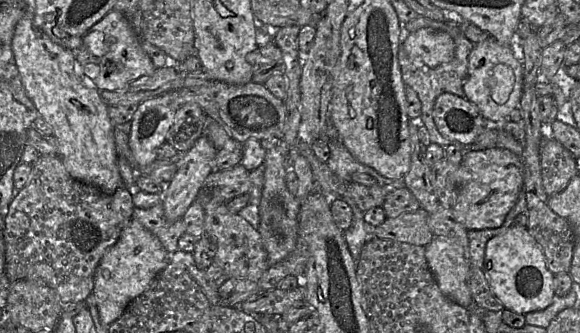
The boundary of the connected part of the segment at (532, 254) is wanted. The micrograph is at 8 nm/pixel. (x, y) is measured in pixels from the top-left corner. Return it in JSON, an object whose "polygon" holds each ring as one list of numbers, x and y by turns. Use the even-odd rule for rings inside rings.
{"polygon":[[512,225,502,234,490,238,485,247,482,271,491,292,505,309,525,315,548,307,555,296,554,275,549,271,541,246,526,227]]}

